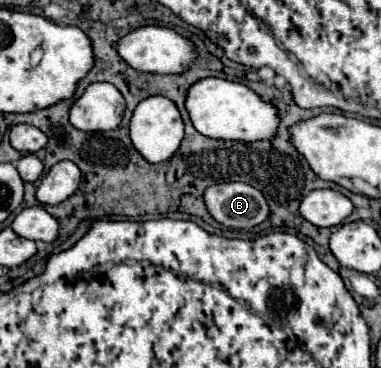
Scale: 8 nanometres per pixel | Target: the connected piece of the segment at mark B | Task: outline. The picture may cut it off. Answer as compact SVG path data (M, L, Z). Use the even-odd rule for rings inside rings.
M219 183L207 187L203 201L211 217L229 229L251 229L269 215L261 191L247 183Z

